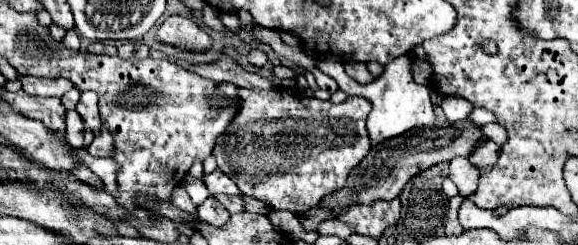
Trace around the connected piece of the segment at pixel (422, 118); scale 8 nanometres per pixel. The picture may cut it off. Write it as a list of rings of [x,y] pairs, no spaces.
[[[411,50],[409,54],[403,54],[401,58],[391,60],[385,66],[383,74],[379,78],[375,78],[375,82],[371,82],[367,86],[361,86],[353,78],[349,78],[345,70],[343,70],[343,64],[339,64],[339,62],[321,60],[321,62],[317,62],[317,68],[321,72],[325,72],[327,76],[331,76],[339,84],[339,89],[345,92],[347,96],[365,96],[367,100],[371,100],[373,110],[371,110],[371,114],[367,118],[367,134],[369,134],[369,140],[373,144],[379,144],[381,140],[401,136],[403,132],[407,132],[411,128],[435,124],[435,112],[433,112],[433,106],[431,106],[429,88],[415,84],[413,76],[411,76],[413,62],[415,62],[415,50]]]

